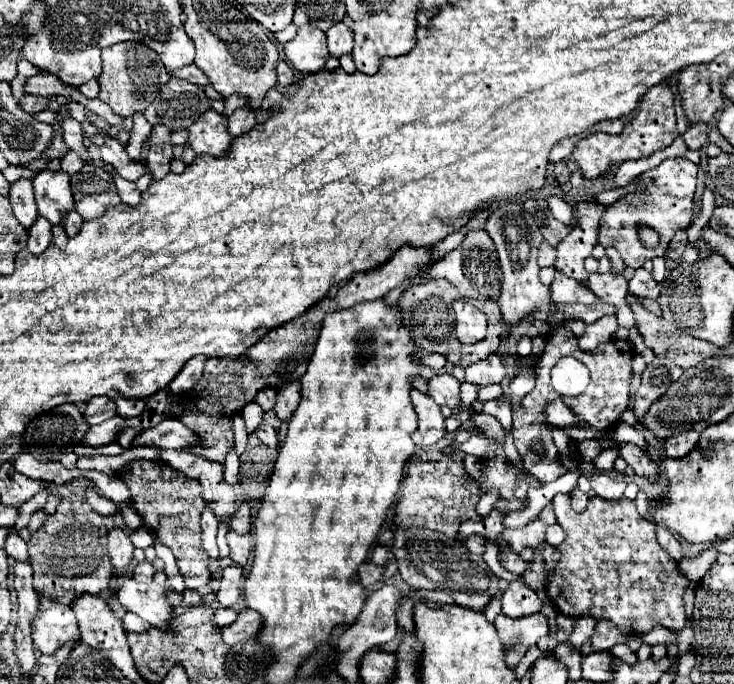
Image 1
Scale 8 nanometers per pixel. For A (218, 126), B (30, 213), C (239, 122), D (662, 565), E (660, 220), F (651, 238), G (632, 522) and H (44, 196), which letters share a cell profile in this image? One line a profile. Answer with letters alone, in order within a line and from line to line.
A
B
C
D G
E
F
H

